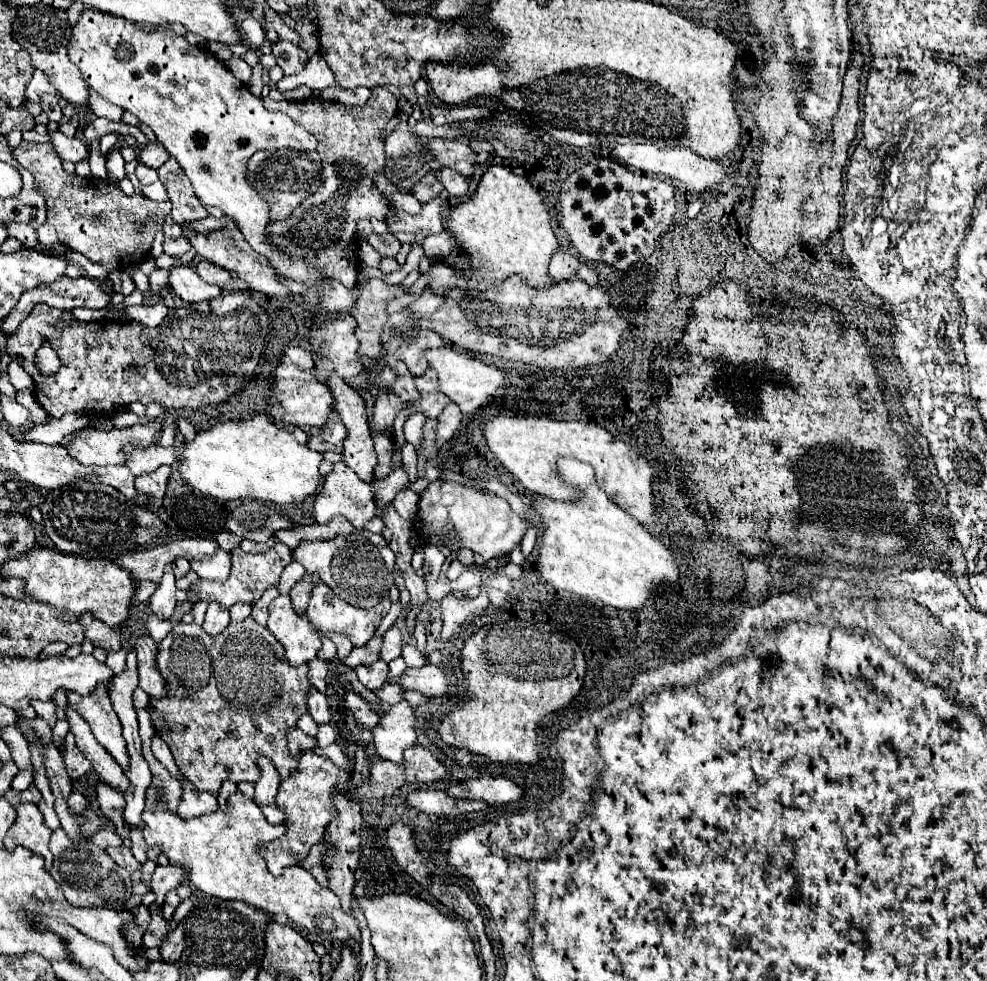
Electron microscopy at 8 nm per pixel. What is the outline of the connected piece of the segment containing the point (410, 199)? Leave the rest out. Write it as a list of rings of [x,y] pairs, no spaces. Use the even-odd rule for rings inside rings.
[[[394,193],[394,195],[390,195],[390,199],[394,203],[394,209],[406,211],[410,215],[420,213],[420,209],[422,209],[422,203],[414,195],[410,195],[410,193]]]

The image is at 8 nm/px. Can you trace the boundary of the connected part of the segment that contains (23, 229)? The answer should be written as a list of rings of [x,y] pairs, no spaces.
[[[20,223],[6,224],[8,236],[19,240],[27,248],[35,248],[38,243],[38,235],[35,229],[30,225],[20,225]]]

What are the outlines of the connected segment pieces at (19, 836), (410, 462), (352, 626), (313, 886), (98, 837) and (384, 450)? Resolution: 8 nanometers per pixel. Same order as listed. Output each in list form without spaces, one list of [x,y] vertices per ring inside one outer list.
[[[22,803],[22,805],[16,807],[16,813],[18,813],[18,817],[8,831],[8,835],[4,839],[4,845],[8,849],[22,845],[22,847],[30,849],[32,853],[42,855],[46,859],[48,867],[50,867],[52,853],[48,849],[48,841],[50,841],[52,831],[44,825],[38,805]]]
[[[410,443],[402,445],[402,463],[408,467],[410,481],[416,481],[416,451]]]
[[[320,583],[314,587],[312,591],[312,597],[310,597],[310,603],[308,603],[308,609],[306,609],[306,615],[310,617],[310,621],[316,625],[316,629],[324,635],[332,635],[332,633],[340,633],[344,637],[348,637],[354,647],[362,647],[370,641],[370,637],[376,633],[378,625],[380,625],[380,619],[384,619],[384,615],[390,611],[390,597],[386,597],[384,601],[380,601],[376,607],[372,609],[358,609],[358,607],[352,607],[348,605],[346,601],[342,601],[328,585]]]
[[[150,789],[146,793],[146,809],[142,819],[146,843],[160,845],[170,863],[188,869],[188,879],[202,893],[226,901],[244,901],[270,915],[284,915],[288,921],[318,933],[326,941],[350,943],[352,939],[360,939],[360,925],[356,917],[346,913],[336,893],[330,887],[322,887],[310,871],[304,867],[290,867],[280,877],[274,877],[268,871],[260,849],[280,839],[284,835],[284,825],[270,825],[254,801],[242,793],[234,793],[228,799],[228,805],[216,813],[182,821],[176,813],[166,811],[166,807],[158,803],[156,791]]]
[[[100,829],[100,831],[92,837],[92,841],[94,841],[98,847],[102,847],[102,849],[118,847],[118,845],[122,843],[122,839],[120,839],[114,831],[110,831],[110,829]]]
[[[374,431],[372,439],[374,439],[376,453],[378,453],[378,465],[376,465],[376,471],[374,471],[374,477],[378,481],[378,479],[384,479],[388,473],[392,473],[392,449],[394,449],[394,443],[392,443],[390,433],[380,433],[380,431]]]

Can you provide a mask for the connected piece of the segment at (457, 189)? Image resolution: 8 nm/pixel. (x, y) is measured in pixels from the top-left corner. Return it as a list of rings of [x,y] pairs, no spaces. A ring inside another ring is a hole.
[[[442,167],[438,171],[438,179],[442,181],[444,189],[452,195],[452,197],[466,197],[468,195],[468,179],[462,177],[460,173],[456,173],[454,169],[448,169],[448,167]]]

